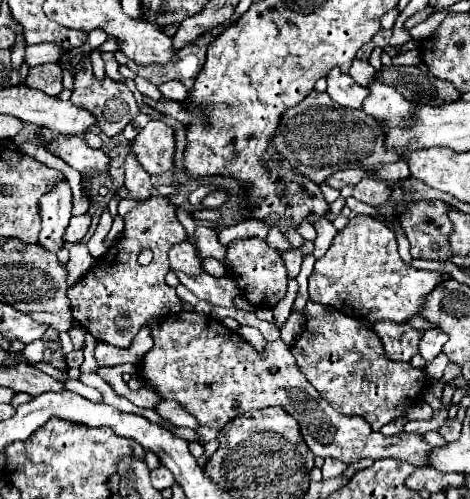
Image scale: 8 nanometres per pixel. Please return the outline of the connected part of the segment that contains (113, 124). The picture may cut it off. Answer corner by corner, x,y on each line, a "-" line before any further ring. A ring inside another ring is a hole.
83,58
81,64
85,66
81,74
77,74
73,78
73,94
71,94
71,102
75,106
81,106
85,110
89,110
95,118
97,118
97,126
103,134
107,136
115,136
119,134
137,114
139,114
139,106
133,98
133,92
127,88
125,82
113,82
111,78
105,80
95,80
93,72
91,72
91,62
89,58

